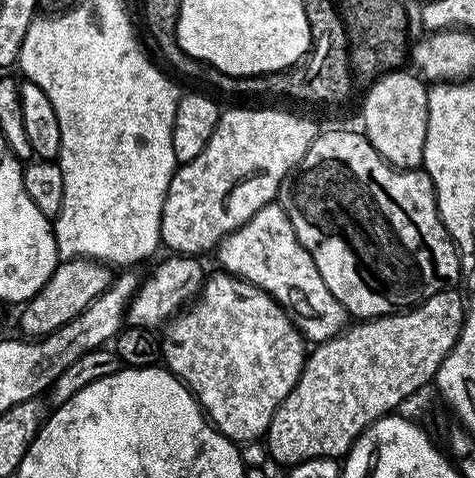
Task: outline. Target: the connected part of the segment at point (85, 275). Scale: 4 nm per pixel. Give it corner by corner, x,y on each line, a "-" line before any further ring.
71,258
59,261
58,267
52,272
52,276
36,292
36,296
25,303
22,314
23,335
32,338
41,338
43,334
51,334
60,324
68,324
72,316
84,312
88,304
94,298
99,298
110,287
112,270
107,263
99,262
93,258

